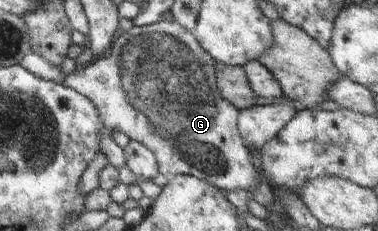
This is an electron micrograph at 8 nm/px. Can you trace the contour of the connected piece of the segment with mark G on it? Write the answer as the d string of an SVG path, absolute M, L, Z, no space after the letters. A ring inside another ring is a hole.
M160 19L156 23L133 26L125 31L111 43L105 55L78 67L70 75L64 74L64 86L94 103L108 132L120 131L148 148L156 159L158 173L170 178L176 175L194 176L223 191L253 189L251 193L254 195L259 188L256 187L256 169L252 165L249 148L236 127L239 109L222 97L213 62L193 32L174 20L167 22Z

